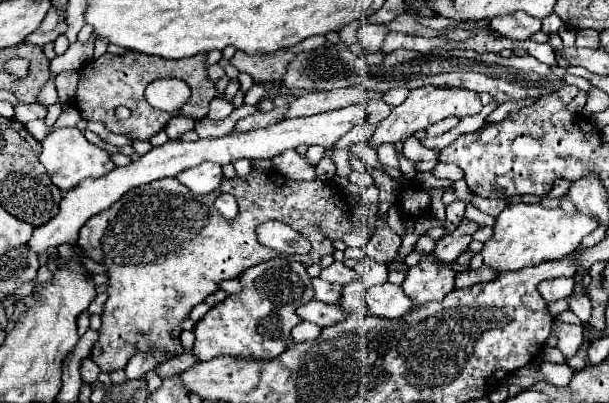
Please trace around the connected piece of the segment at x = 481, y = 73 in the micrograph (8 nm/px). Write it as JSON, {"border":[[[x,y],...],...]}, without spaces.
{"border":[[[396,49],[388,53],[380,65],[382,69],[382,91],[394,89],[394,87],[406,87],[406,89],[418,89],[426,85],[462,85],[472,91],[484,91],[492,97],[488,105],[484,105],[480,113],[462,118],[458,125],[446,133],[435,137],[424,137],[420,142],[429,149],[442,150],[450,145],[457,137],[465,133],[479,130],[486,118],[504,101],[520,101],[526,97],[542,97],[550,95],[554,91],[560,91],[566,83],[562,77],[556,77],[552,69],[538,59],[526,55],[526,57],[500,57],[496,53],[476,53],[476,51],[440,51],[440,53],[418,53],[408,49]]]}

